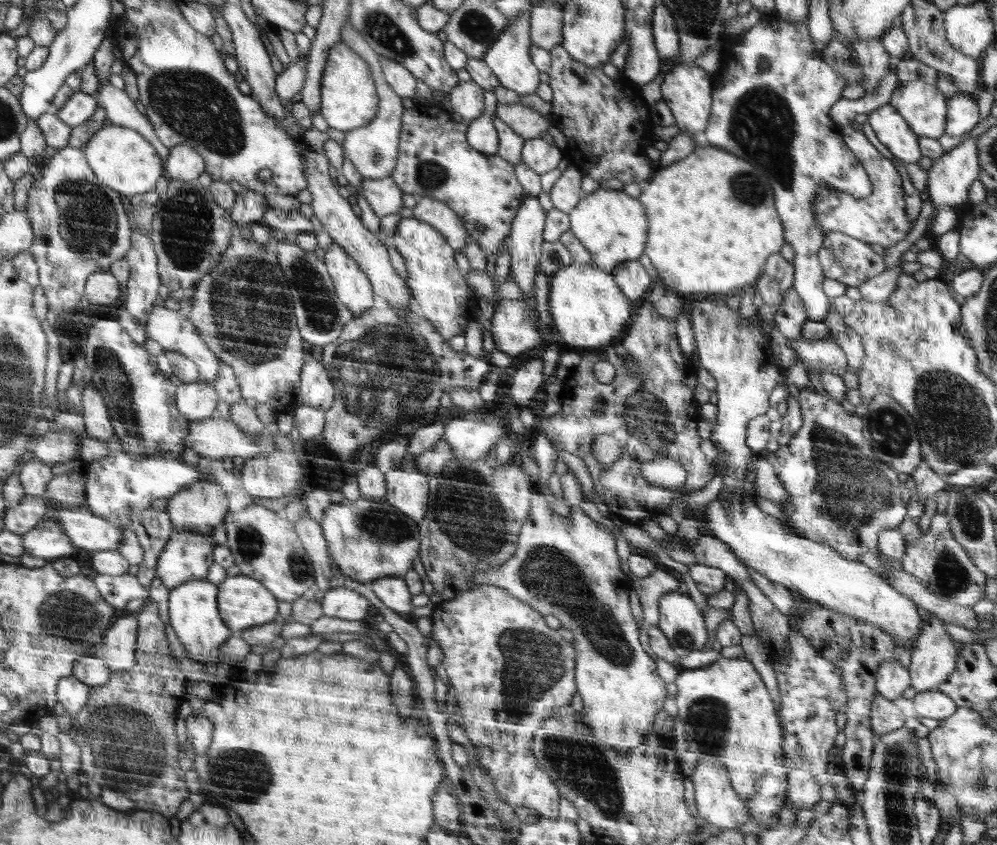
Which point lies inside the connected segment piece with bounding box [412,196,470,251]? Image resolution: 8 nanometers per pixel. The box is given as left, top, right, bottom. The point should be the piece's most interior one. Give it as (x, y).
(435, 212)

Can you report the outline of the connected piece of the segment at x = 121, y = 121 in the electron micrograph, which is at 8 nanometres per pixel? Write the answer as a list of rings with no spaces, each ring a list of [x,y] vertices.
[[[106,83],[98,93],[97,101],[106,111],[108,123],[120,125],[124,128],[136,129],[142,136],[145,136],[153,145],[159,156],[166,160],[171,152],[167,145],[159,139],[155,128],[148,116],[142,115],[136,109],[136,104],[128,96],[124,89],[118,89]]]

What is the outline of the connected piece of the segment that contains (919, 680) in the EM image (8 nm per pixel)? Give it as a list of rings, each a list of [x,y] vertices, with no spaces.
[[[930,614],[923,619],[920,634],[915,640],[915,649],[911,652],[912,662],[909,667],[911,687],[917,694],[926,691],[937,690],[939,684],[944,682],[957,670],[957,654],[954,647],[954,639],[944,629],[941,618]]]

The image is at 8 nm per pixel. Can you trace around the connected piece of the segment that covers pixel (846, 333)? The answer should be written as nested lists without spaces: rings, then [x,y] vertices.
[[[831,299],[829,309],[823,316],[822,322],[827,326],[827,330],[829,330],[826,338],[836,341],[836,344],[842,348],[846,355],[849,370],[858,374],[865,353],[861,336],[845,324],[843,316],[838,314],[837,308],[833,305]]]

